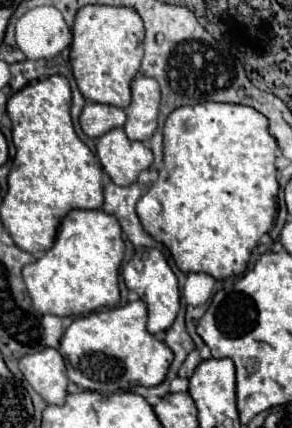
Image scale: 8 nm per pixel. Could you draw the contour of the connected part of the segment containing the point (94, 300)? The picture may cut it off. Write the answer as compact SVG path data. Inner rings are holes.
M73 209L69 211L57 231L55 245L37 261L23 267L23 281L29 291L31 303L39 313L53 313L59 317L83 315L101 307L119 303L119 267L123 261L125 243L121 239L119 221L101 209Z

